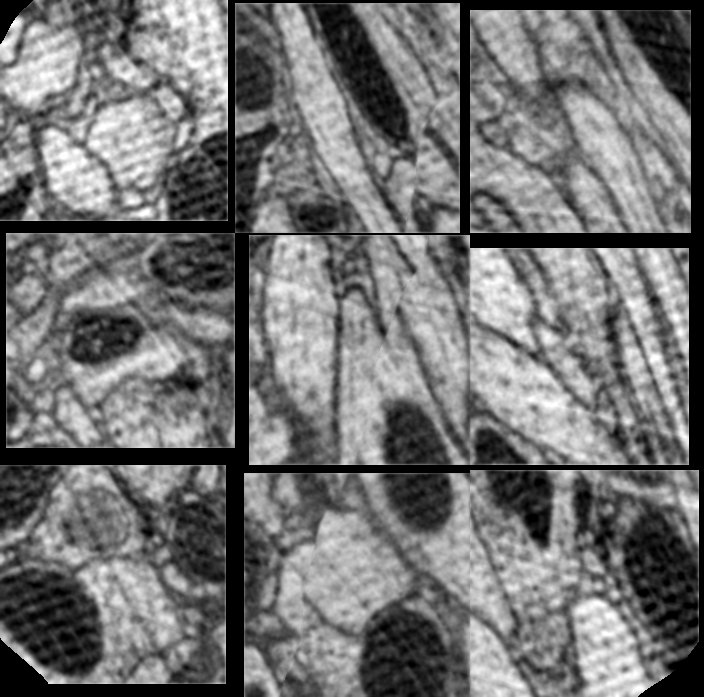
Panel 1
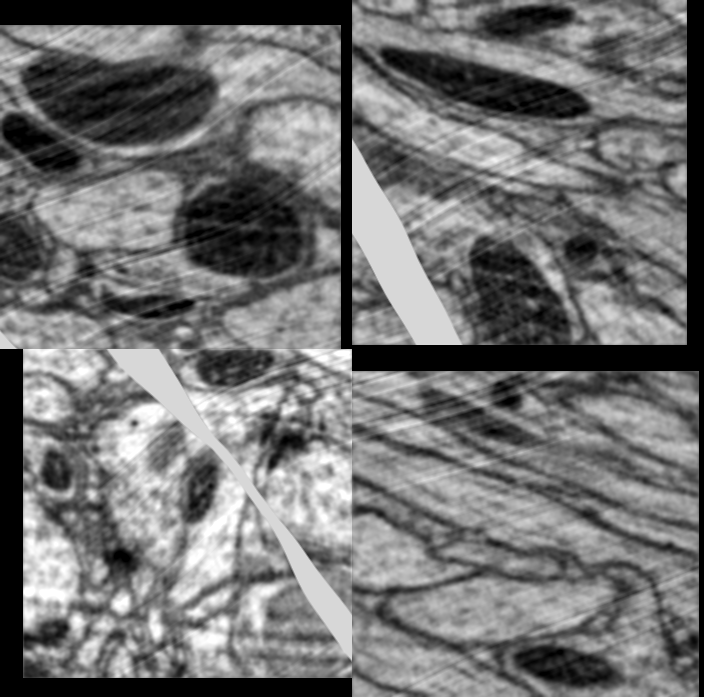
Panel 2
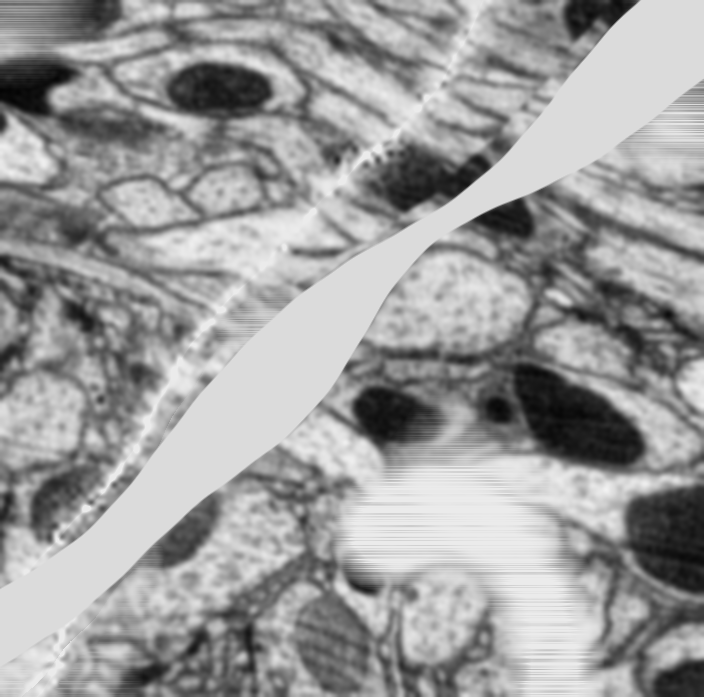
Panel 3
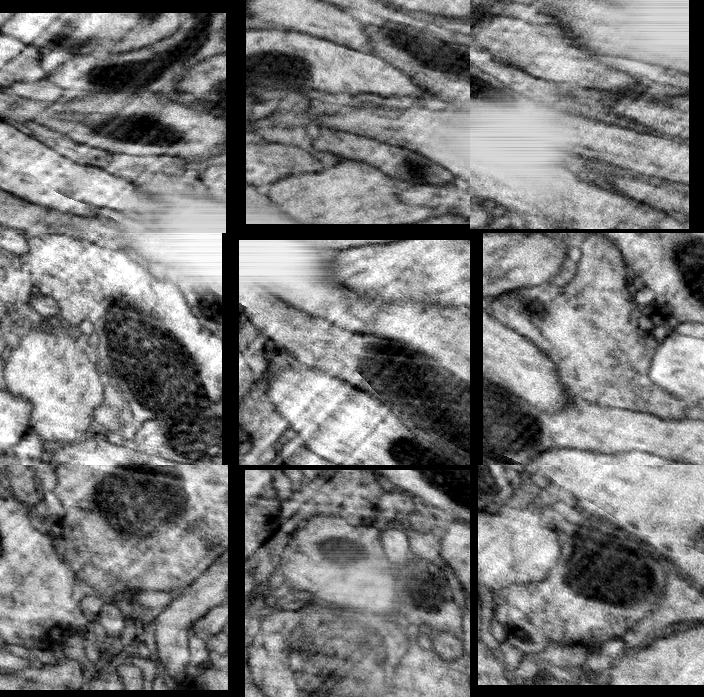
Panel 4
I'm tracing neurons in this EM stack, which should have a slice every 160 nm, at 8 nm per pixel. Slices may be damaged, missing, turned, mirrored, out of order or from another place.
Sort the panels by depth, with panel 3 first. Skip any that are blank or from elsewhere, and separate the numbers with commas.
3, 4, 2, 1

